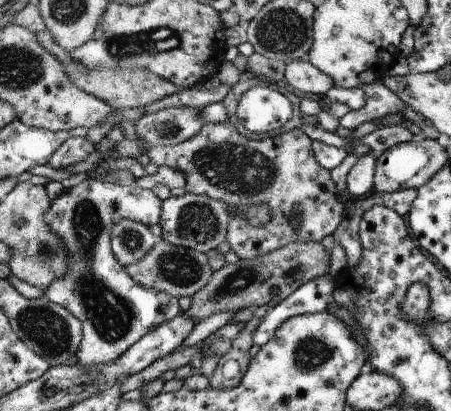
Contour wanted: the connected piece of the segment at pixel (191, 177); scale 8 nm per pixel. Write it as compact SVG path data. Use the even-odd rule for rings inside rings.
M227 120L221 123L205 123L199 132L189 140L178 145L166 147L151 147L146 144L148 157L151 162L162 167L173 167L186 176L185 193L206 195L215 200L223 200L229 206L243 208L245 204L255 205L259 202L267 204L271 210L271 220L265 226L249 226L245 224L241 214L235 214L229 220L226 242L239 259L251 259L273 250L283 248L291 242L322 243L322 241L335 233L344 218L344 208L340 202L337 188L331 179L331 171L323 168L315 158L312 141L300 129L292 129L279 136L265 137L262 140L250 140L241 135ZM295 208L302 208L302 217L299 228L291 228L291 216Z

